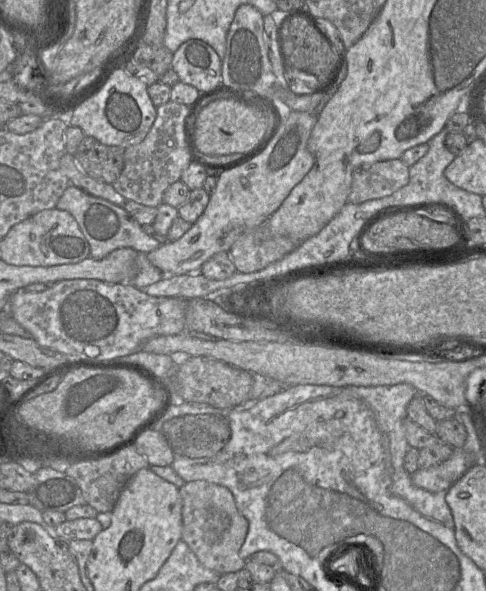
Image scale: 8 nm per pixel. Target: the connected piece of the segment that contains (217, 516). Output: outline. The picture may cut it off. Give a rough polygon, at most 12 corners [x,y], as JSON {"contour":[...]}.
{"contour":[[185,483],[182,540],[220,575],[246,566],[248,521],[231,491]]}

